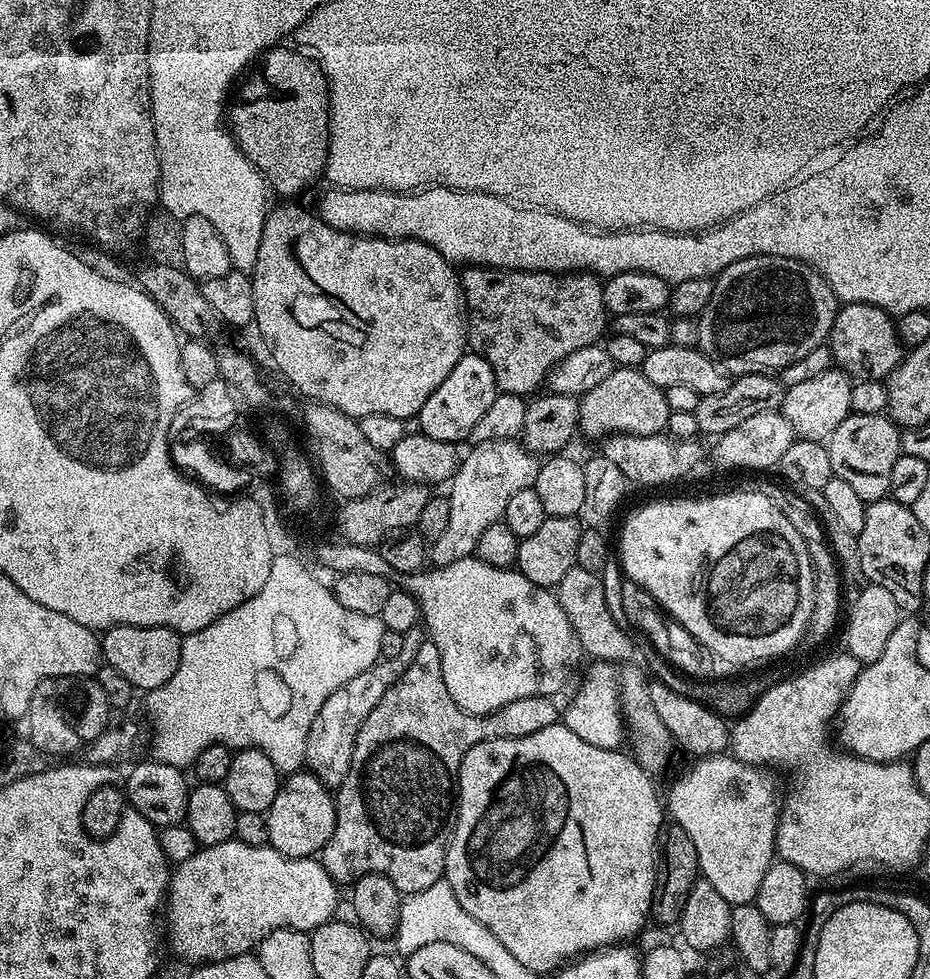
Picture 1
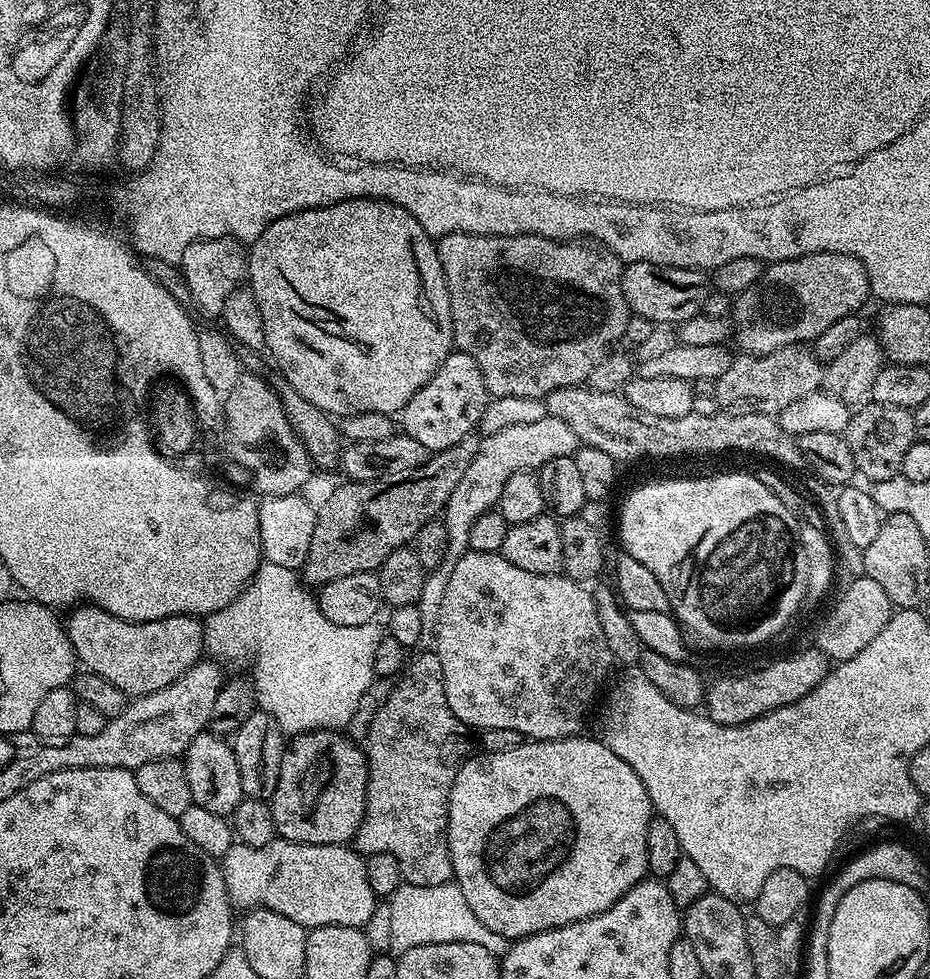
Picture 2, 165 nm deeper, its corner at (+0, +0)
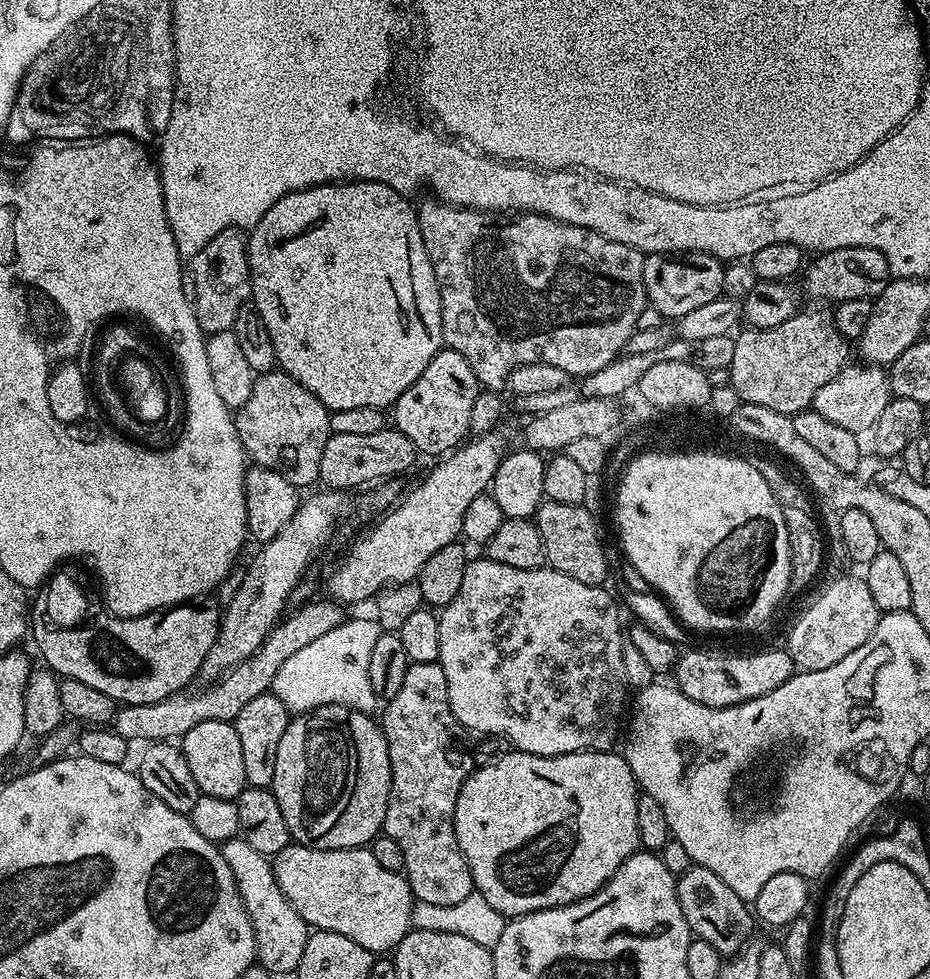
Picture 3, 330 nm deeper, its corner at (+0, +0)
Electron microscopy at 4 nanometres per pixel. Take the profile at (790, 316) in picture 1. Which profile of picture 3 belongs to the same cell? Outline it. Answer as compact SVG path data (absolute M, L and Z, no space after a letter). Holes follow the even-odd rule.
M850 246L819 253L815 258L807 261L802 272L803 276L803 295L807 299L809 296L812 300L829 300L829 305L832 306L850 298L866 300L880 296L882 290L886 290L889 281L893 279L890 266L883 254L866 246Z

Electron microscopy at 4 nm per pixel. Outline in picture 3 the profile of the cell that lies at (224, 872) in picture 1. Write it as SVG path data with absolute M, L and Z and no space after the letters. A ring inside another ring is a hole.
M290 842L272 860L272 870L278 886L282 886L282 894L313 929L346 934L346 938L354 938L358 946L366 946L374 954L388 954L412 928L414 897L407 879L401 873L383 869L374 859L371 847L322 850Z

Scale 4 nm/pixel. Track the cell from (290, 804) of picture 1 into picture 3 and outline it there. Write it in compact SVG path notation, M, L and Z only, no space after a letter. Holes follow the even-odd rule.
M327 704L289 719L282 742L278 742L271 789L274 798L278 798L282 818L286 818L288 835L295 843L322 850L363 848L381 835L392 793L392 775L384 729L372 718L367 712L341 704Z

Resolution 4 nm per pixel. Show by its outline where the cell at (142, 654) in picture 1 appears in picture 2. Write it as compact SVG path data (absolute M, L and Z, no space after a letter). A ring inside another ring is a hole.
M95 606L73 607L67 616L68 637L77 661L87 671L106 678L106 682L114 682L129 698L170 686L204 652L204 626L194 616L167 616L135 624Z

